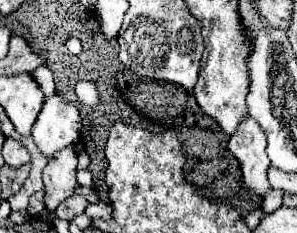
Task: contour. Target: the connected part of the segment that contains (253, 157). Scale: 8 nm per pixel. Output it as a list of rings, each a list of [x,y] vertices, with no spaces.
[[[247,117],[237,127],[235,135],[229,139],[227,147],[241,165],[245,189],[255,197],[265,199],[271,191],[271,185],[267,179],[269,157],[265,153],[267,141],[259,125],[251,117]]]

